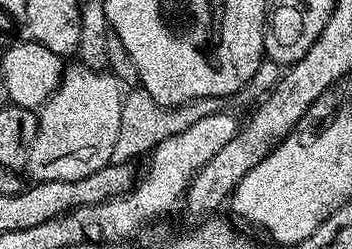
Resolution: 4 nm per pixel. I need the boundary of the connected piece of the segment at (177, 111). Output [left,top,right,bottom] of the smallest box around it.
[112,87,227,165]

